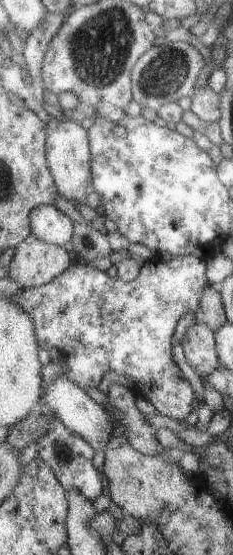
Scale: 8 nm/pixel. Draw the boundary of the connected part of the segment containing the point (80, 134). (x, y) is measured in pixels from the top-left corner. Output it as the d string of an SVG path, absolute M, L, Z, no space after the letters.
M52 119L47 124L47 162L53 174L59 194L68 199L86 203L92 186L92 153L89 131L80 122L67 119Z

